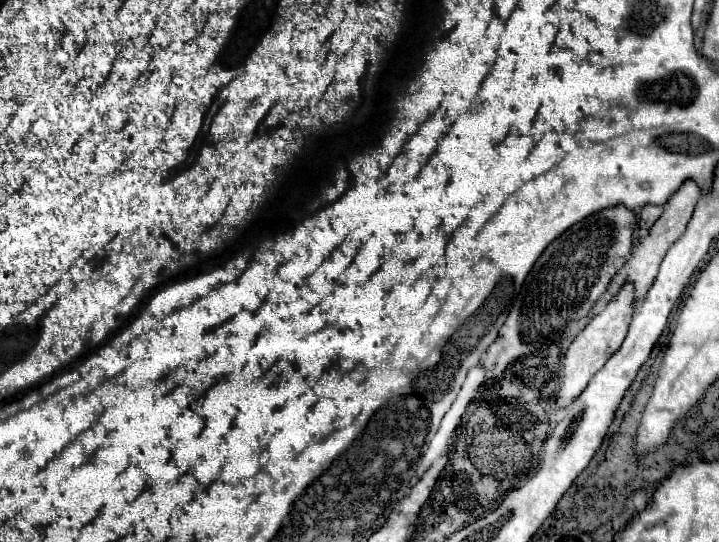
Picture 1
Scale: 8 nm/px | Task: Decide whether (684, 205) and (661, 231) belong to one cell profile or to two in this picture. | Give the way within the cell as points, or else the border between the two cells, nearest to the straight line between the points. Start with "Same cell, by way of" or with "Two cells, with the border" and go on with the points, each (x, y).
Same cell, by way of (668, 215)

